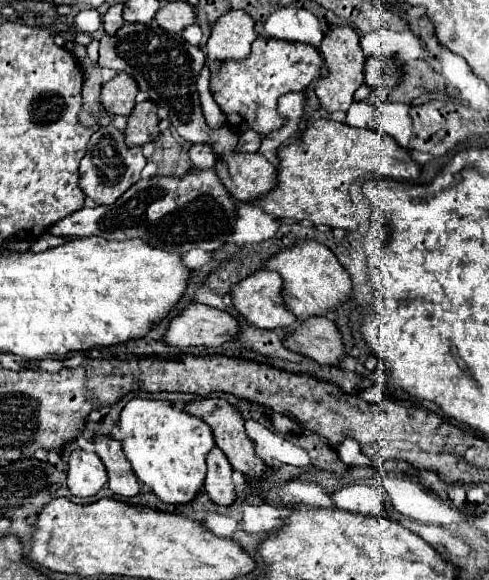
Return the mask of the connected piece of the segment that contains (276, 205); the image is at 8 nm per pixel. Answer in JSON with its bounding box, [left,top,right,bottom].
[255,117,419,231]

